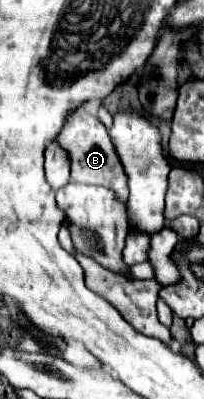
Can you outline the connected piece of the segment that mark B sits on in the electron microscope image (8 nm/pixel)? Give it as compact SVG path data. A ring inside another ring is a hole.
M97 100L82 103L82 107L72 113L72 119L68 119L68 127L64 127L64 131L58 135L58 143L64 143L64 147L68 147L72 155L72 181L88 183L88 185L104 185L110 191L114 191L118 201L126 205L128 181L126 181L120 157L116 155L114 143L108 135L108 129L98 119L99 106L100 103Z

